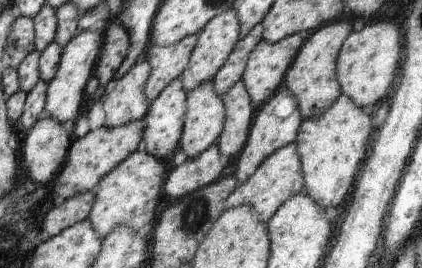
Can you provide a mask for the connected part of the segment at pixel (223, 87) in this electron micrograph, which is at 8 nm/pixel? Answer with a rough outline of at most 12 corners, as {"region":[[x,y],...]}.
{"region":[[264,25],[237,42],[214,78],[219,95],[244,80],[248,60],[264,40]]}

